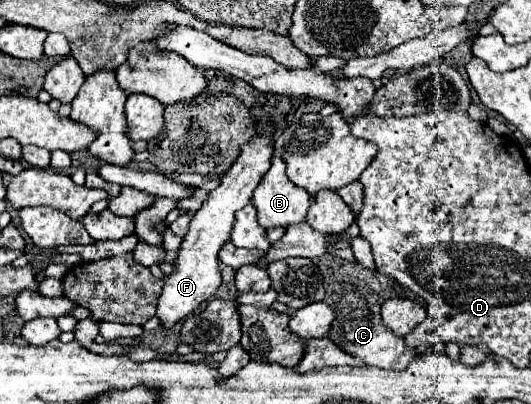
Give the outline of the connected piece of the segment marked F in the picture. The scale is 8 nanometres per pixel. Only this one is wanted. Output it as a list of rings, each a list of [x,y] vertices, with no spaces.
[[[268,122],[268,128],[264,132],[252,136],[240,148],[238,158],[232,162],[228,172],[220,178],[220,186],[208,194],[206,202],[192,216],[190,230],[180,244],[178,258],[174,262],[174,270],[170,274],[166,274],[166,278],[164,278],[164,288],[162,288],[162,294],[158,298],[158,306],[156,306],[156,316],[158,316],[160,326],[164,330],[174,328],[180,320],[188,318],[194,310],[200,308],[200,304],[204,300],[214,296],[216,288],[220,286],[218,252],[230,240],[236,210],[244,208],[250,202],[252,192],[256,190],[262,176],[270,168],[270,158],[274,152],[274,146],[272,146],[274,130],[276,130],[274,122]]]

